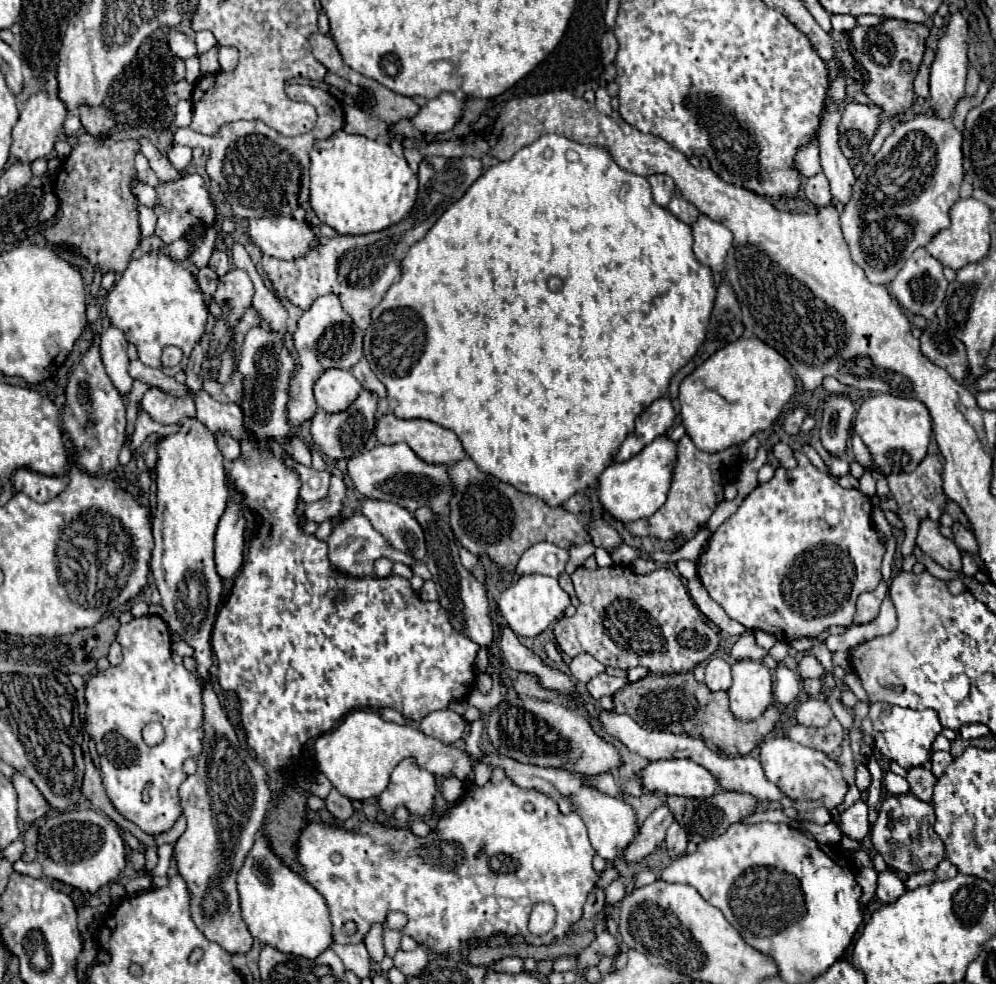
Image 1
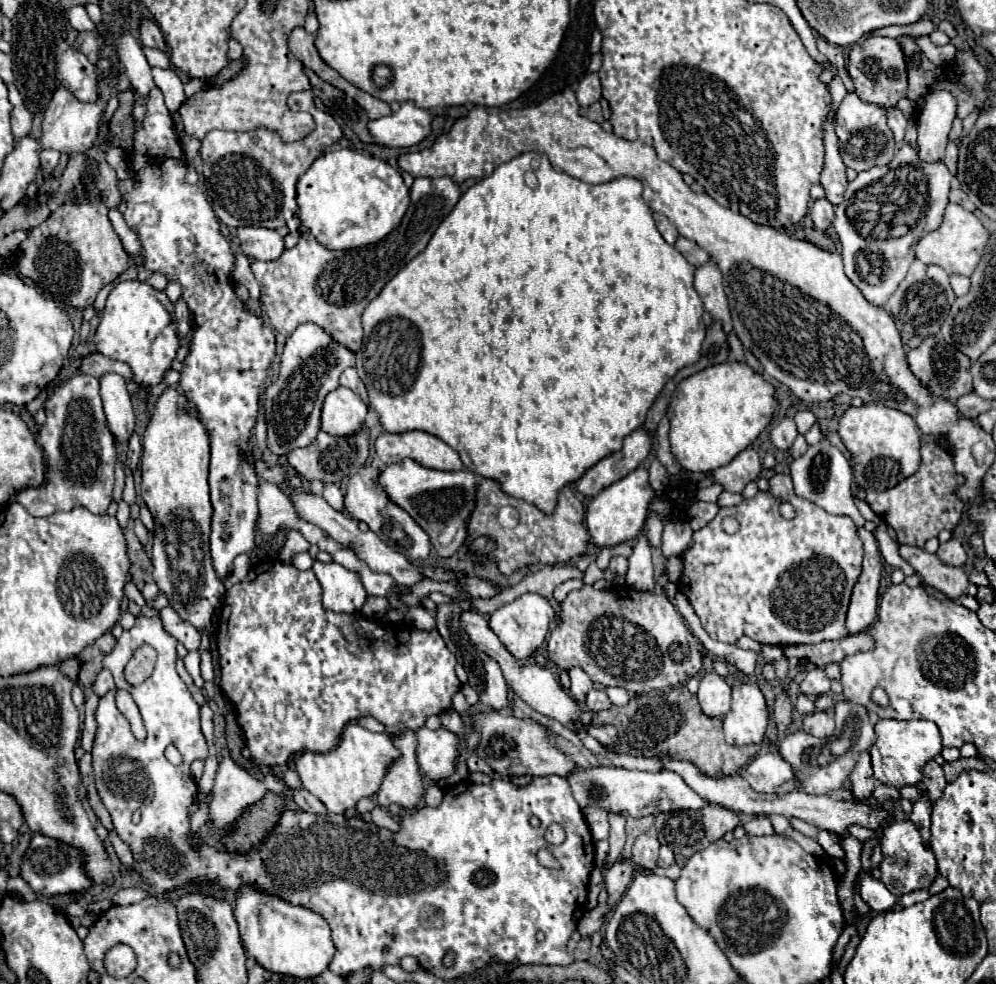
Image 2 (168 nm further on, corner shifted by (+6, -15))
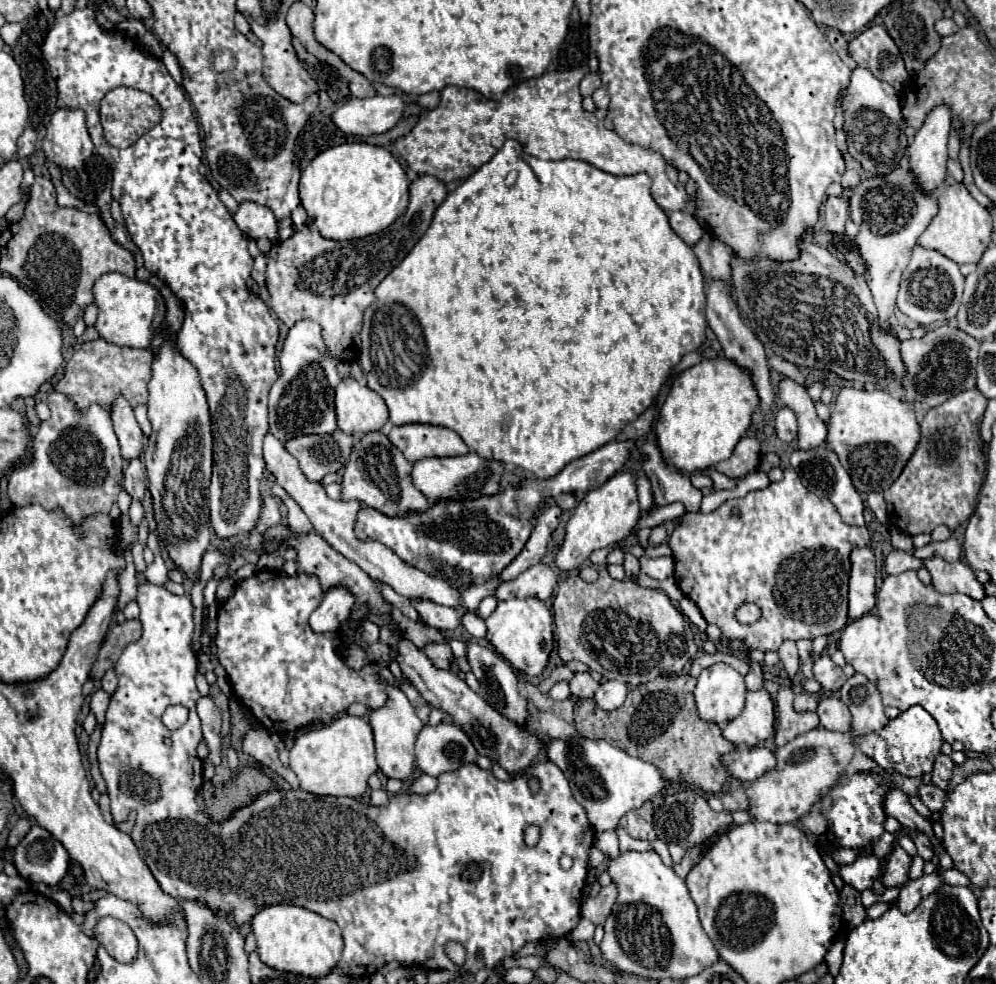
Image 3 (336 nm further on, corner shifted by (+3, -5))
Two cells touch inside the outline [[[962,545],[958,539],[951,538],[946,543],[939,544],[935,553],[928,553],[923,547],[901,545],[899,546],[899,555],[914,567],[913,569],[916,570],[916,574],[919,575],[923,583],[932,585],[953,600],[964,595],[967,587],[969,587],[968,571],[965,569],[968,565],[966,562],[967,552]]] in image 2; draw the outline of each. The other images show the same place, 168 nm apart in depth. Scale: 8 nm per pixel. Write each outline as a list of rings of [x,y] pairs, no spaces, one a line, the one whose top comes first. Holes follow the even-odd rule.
[[[951,538],[946,543],[939,544],[938,550],[935,552],[944,563],[948,565],[966,567],[967,564],[967,552],[962,543],[958,539]]]
[[[899,546],[899,555],[914,567],[923,583],[942,591],[951,600],[965,594],[969,587],[968,571],[944,563],[935,553],[928,553],[923,547]]]

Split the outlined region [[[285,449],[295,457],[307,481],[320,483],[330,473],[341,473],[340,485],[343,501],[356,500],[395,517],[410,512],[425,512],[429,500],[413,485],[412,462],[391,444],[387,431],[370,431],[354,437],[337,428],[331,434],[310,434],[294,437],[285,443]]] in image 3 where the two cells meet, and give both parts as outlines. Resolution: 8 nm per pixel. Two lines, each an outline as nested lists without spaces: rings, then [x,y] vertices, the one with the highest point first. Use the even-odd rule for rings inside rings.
[[[337,428],[331,434],[294,437],[285,449],[295,457],[307,481],[320,483],[330,473],[341,473],[351,455],[355,437]]]
[[[385,430],[370,431],[355,437],[349,460],[341,470],[340,485],[340,499],[343,501],[356,500],[391,517],[425,512],[430,506],[429,500],[413,485],[412,462],[391,444]]]

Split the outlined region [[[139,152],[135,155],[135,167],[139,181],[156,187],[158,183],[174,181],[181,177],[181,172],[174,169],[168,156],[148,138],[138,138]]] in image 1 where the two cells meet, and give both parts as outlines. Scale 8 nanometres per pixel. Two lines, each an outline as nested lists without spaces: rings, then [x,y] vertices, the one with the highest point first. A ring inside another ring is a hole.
[[[138,138],[139,151],[146,156],[152,170],[159,178],[160,183],[174,181],[181,177],[181,172],[174,169],[168,156],[150,141],[148,138]]]
[[[139,151],[135,155],[135,167],[137,177],[139,181],[148,184],[149,186],[156,187],[158,186],[159,178],[157,177],[157,174],[155,174],[154,170],[152,170],[150,163],[146,156],[142,154],[141,151]]]

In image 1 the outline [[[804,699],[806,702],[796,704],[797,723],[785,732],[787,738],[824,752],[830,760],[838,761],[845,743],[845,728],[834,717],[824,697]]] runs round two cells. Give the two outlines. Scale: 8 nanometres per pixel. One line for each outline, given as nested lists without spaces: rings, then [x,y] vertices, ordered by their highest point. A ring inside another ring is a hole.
[[[806,697],[806,702],[796,704],[797,723],[809,727],[824,727],[834,717],[830,705],[824,697]]]
[[[832,717],[824,727],[809,727],[795,723],[785,732],[790,740],[824,752],[830,760],[835,761],[838,761],[842,753],[846,733],[836,717]]]

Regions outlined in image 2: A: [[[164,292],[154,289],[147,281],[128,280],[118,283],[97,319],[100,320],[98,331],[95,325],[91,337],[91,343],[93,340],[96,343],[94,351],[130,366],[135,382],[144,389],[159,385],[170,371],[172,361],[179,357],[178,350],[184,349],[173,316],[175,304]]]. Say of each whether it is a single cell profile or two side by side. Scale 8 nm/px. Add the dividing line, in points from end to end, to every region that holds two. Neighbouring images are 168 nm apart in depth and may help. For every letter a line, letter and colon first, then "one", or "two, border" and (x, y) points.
A: one

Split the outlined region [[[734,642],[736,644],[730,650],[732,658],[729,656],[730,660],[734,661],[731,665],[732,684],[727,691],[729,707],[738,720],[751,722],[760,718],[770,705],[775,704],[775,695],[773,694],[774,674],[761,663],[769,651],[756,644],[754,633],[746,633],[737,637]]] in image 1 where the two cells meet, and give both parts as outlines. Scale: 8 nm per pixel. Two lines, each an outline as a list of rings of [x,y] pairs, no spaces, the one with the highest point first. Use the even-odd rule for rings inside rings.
[[[746,633],[743,636],[737,637],[730,650],[732,658],[729,656],[730,660],[737,661],[742,659],[750,659],[761,661],[768,654],[768,650],[764,650],[756,644],[754,633]]]
[[[742,659],[732,662],[732,684],[727,691],[732,714],[751,722],[775,704],[774,674],[761,661]]]

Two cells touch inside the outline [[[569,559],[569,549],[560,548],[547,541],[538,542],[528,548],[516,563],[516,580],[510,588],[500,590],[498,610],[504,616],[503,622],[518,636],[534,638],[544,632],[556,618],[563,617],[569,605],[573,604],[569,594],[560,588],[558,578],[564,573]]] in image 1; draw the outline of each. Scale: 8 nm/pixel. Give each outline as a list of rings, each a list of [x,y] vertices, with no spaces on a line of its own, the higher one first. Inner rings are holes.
[[[547,541],[528,548],[515,567],[515,576],[543,574],[559,578],[569,559],[569,549],[560,548]]]
[[[543,574],[516,576],[514,584],[501,592],[498,610],[504,616],[502,620],[515,634],[524,638],[534,638],[544,632],[556,618],[563,617],[566,608],[573,604],[570,595],[560,588],[558,579]]]

